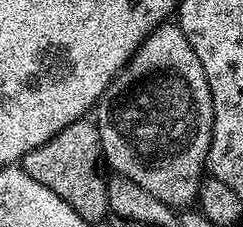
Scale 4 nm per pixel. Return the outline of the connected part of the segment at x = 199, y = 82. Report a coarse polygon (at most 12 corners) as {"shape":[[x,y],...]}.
{"shape":[[160,24],[95,105],[101,154],[174,210],[196,201],[213,99]]}

